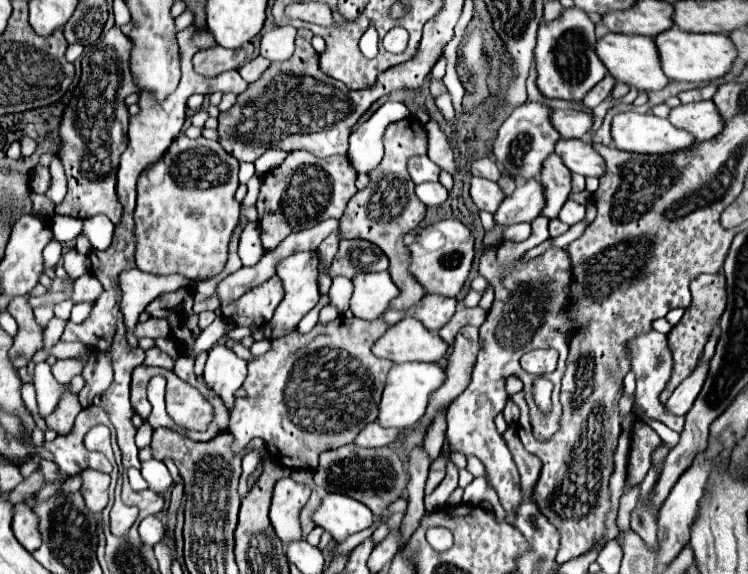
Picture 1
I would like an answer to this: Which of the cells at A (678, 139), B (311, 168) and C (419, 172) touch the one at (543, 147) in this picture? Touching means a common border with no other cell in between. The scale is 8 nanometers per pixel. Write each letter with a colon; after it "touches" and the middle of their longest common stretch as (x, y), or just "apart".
A: apart
B: apart
C: apart

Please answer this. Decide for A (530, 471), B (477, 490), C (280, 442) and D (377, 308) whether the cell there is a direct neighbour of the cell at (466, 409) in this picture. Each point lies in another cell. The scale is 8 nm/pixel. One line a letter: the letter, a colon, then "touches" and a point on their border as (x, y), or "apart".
A: touches (515, 465)
B: touches (500, 503)
C: apart
D: apart

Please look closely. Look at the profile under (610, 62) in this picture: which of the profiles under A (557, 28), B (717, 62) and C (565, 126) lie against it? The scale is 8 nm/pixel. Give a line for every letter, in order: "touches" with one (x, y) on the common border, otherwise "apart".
A: touches (599, 58)
B: touches (658, 58)
C: apart

